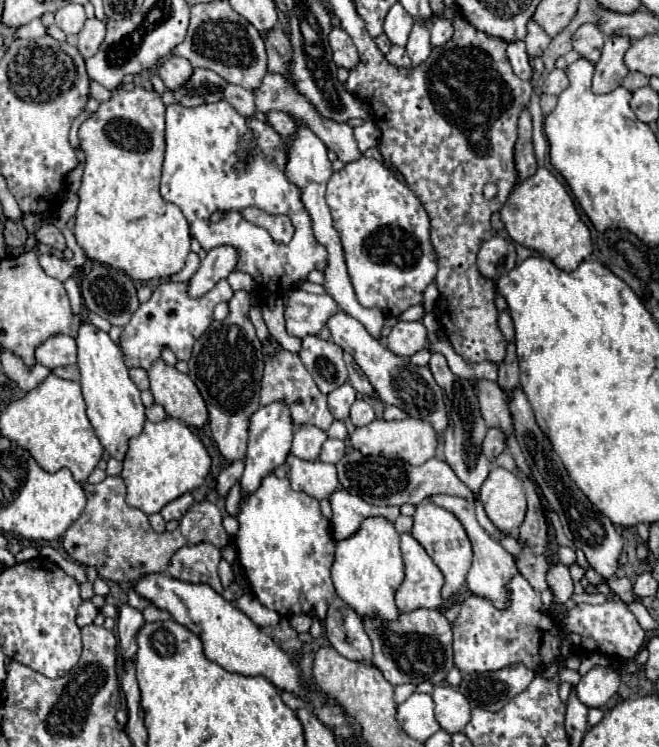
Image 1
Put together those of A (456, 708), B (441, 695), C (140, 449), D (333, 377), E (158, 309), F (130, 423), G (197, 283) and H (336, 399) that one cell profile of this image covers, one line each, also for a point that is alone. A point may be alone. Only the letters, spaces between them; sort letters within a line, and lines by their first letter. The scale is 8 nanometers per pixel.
A B
C
D
E
F
G
H

